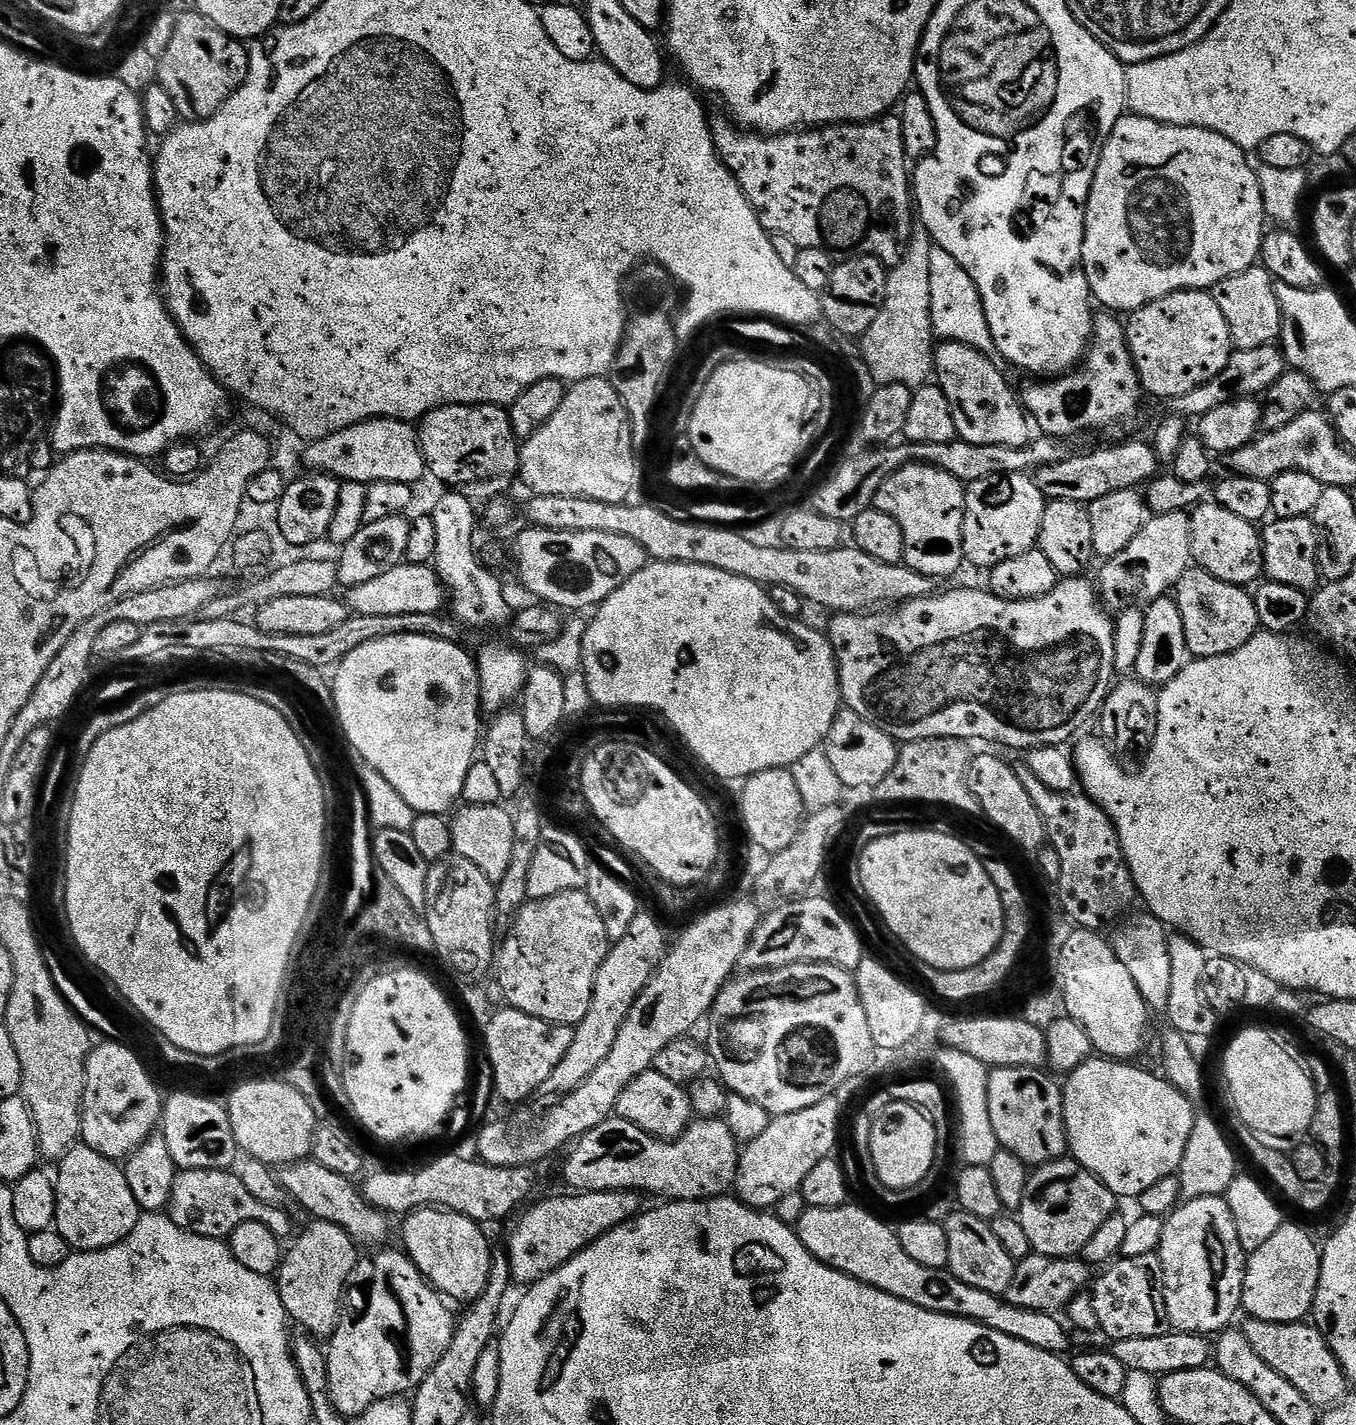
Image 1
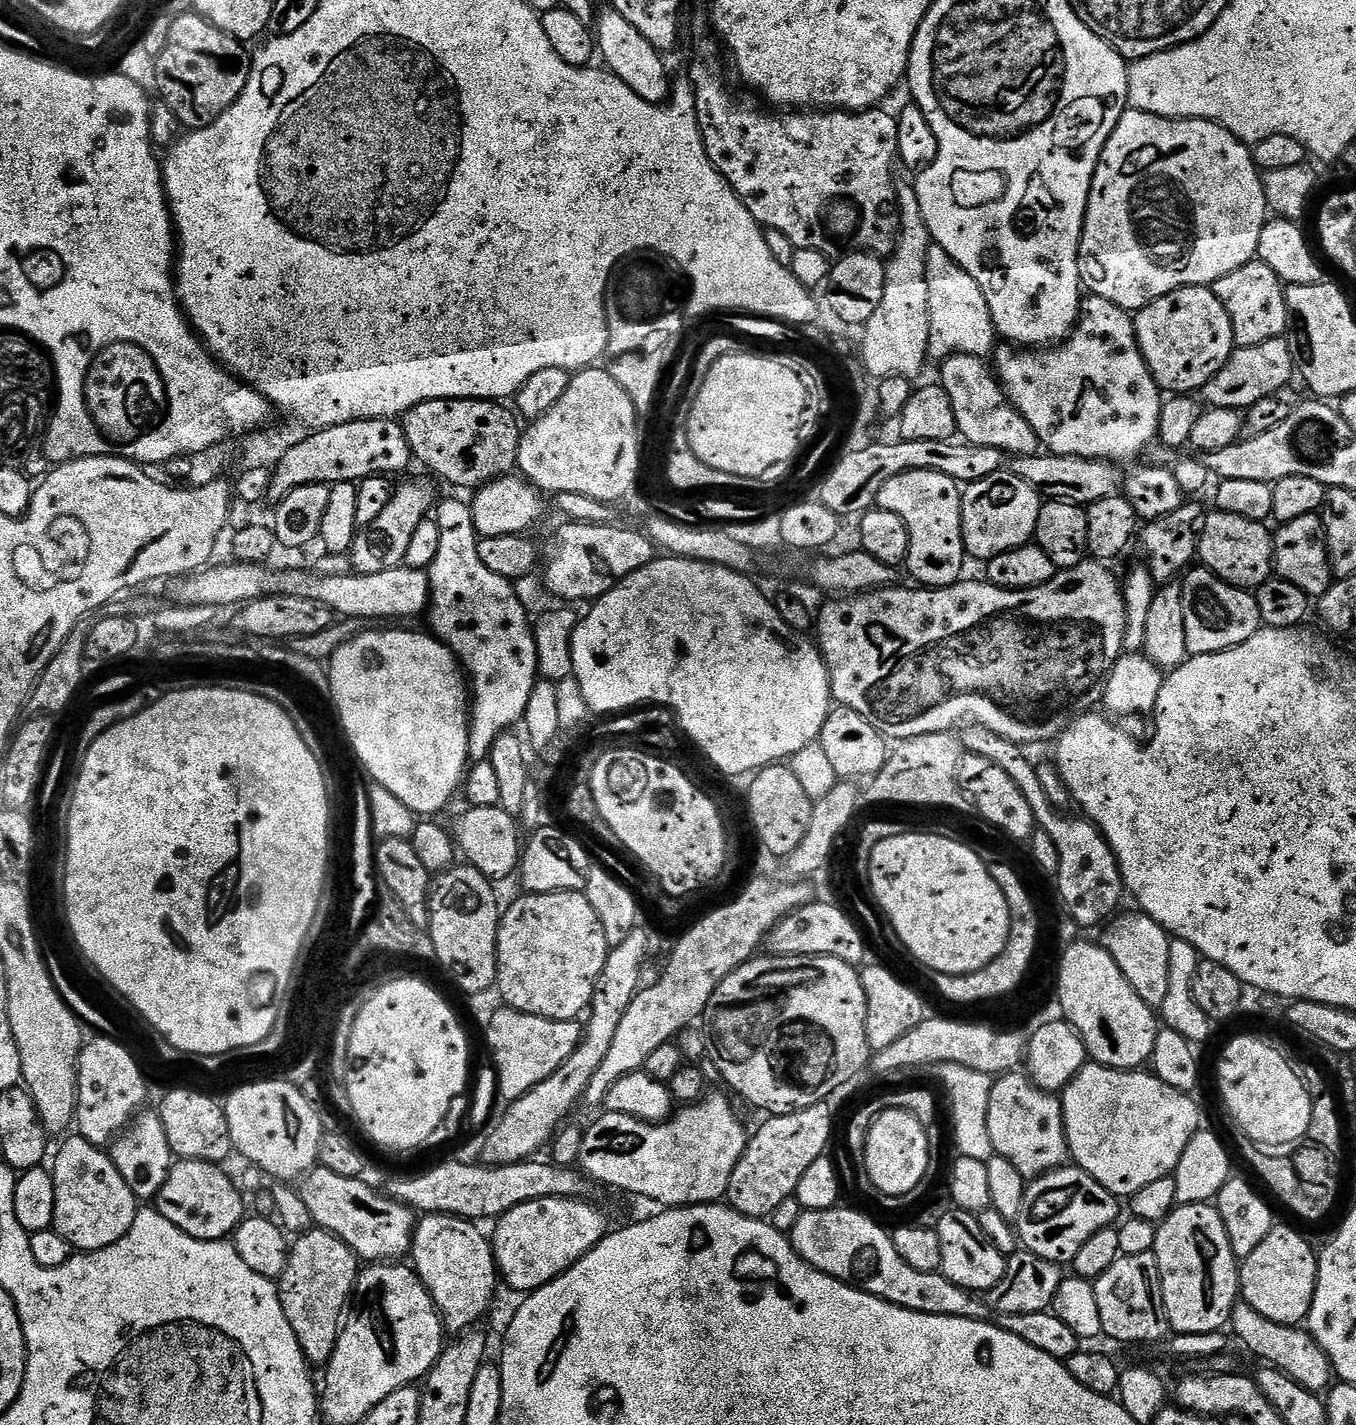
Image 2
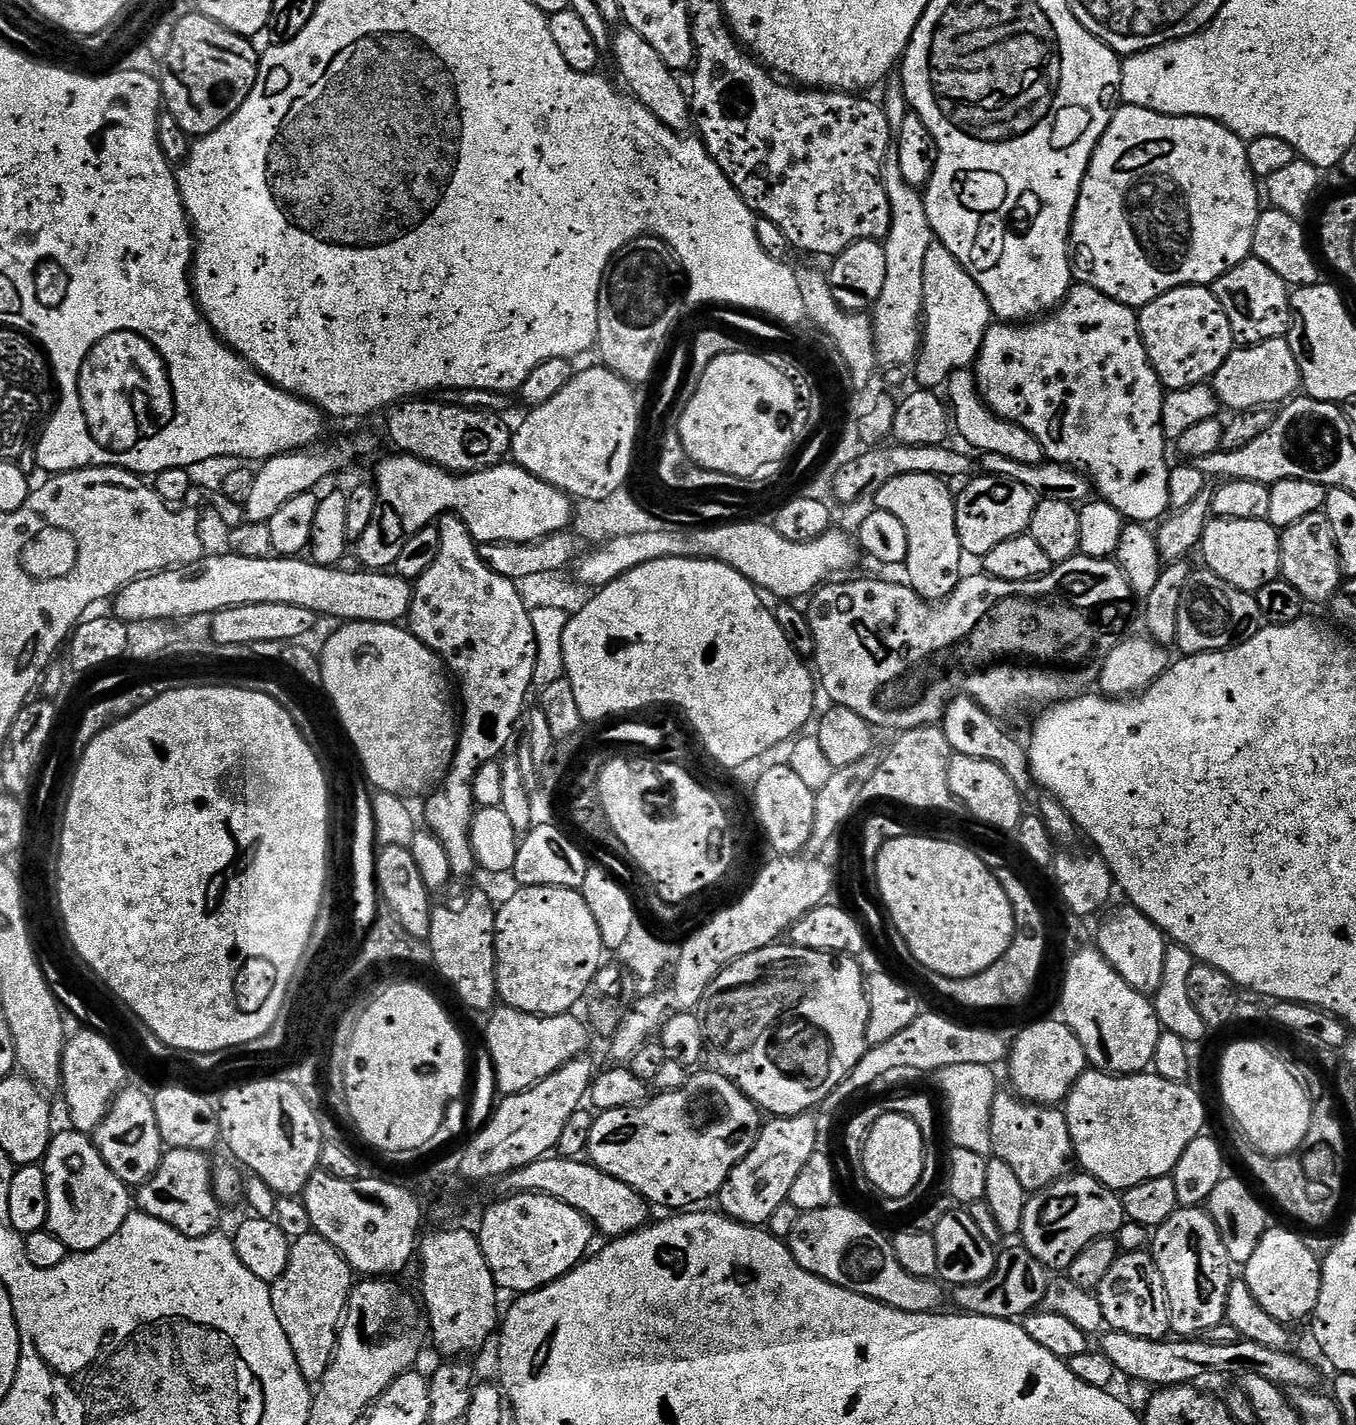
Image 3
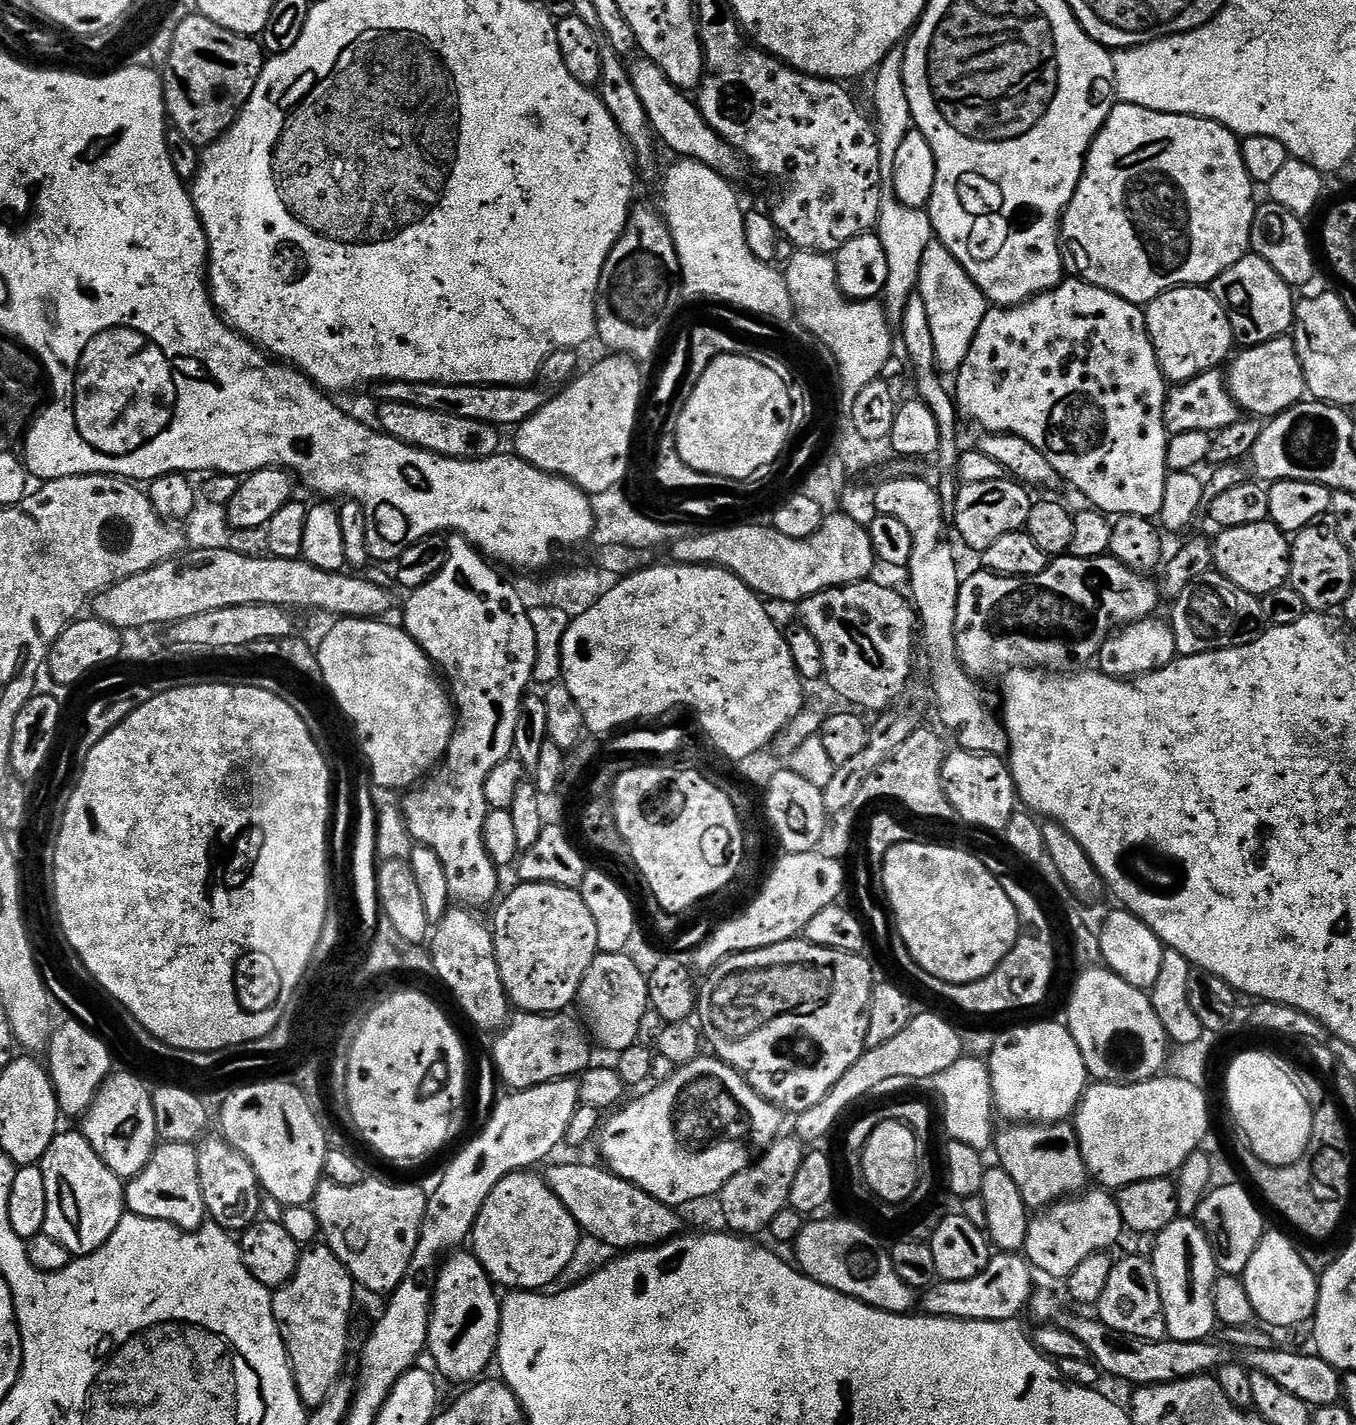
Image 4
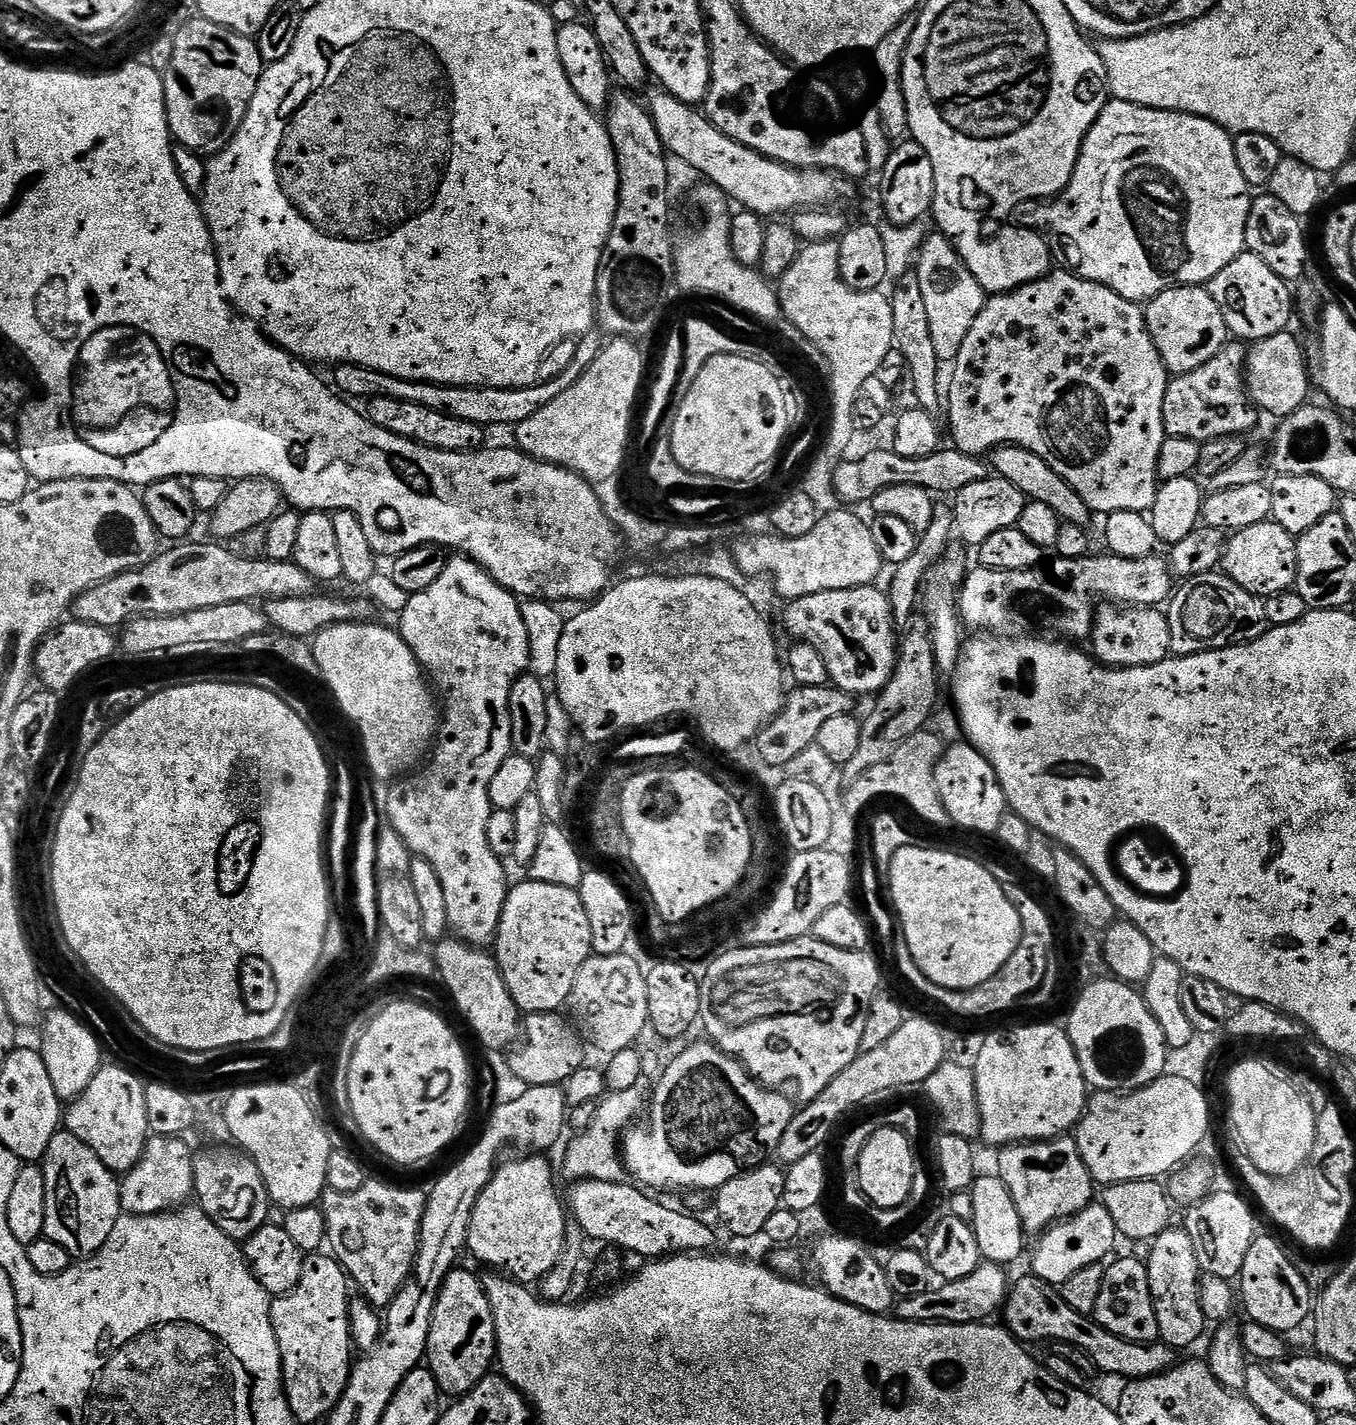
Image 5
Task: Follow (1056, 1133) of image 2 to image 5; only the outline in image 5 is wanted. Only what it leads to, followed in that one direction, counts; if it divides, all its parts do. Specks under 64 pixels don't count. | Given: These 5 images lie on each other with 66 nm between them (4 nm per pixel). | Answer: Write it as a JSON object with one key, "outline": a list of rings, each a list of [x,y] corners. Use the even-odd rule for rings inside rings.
{"outline":[[[1071,1135],[1057,1136],[1055,1140],[1009,1144],[1001,1147],[999,1152],[1000,1181],[1006,1190],[1010,1190],[1010,1198],[1014,1198],[1014,1206],[1018,1206],[1018,1218],[1029,1237],[1039,1237],[1093,1203],[1094,1181]]]}

